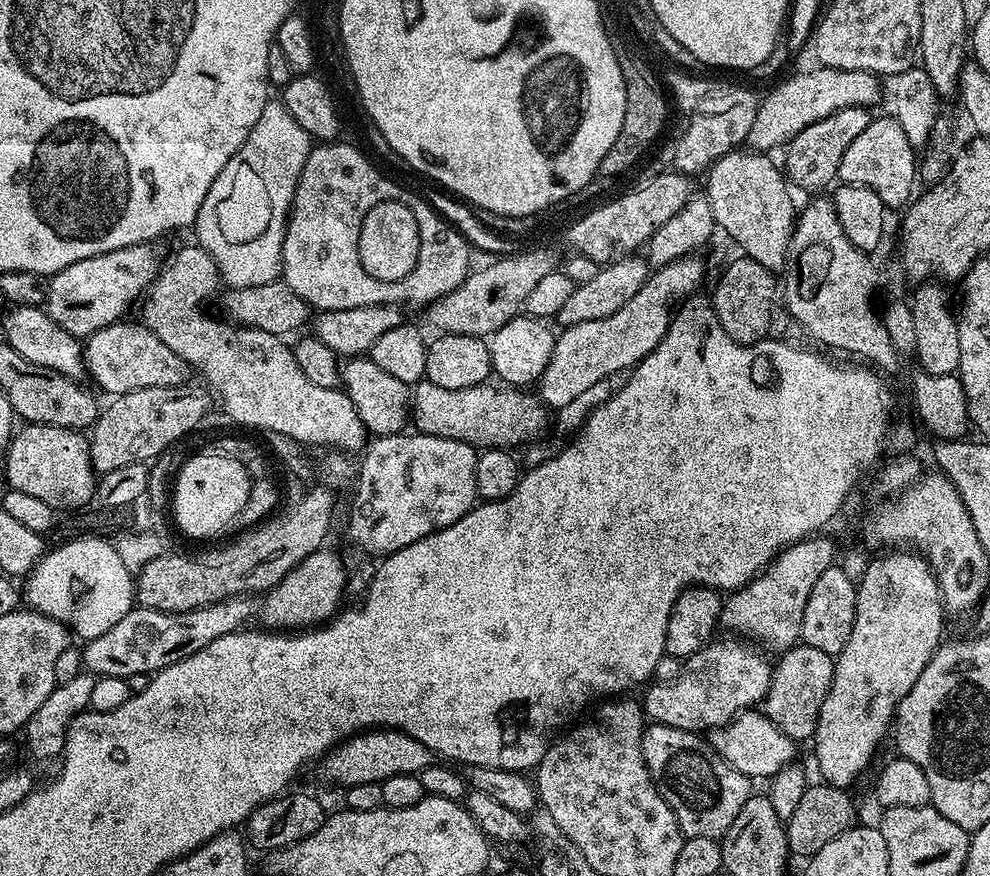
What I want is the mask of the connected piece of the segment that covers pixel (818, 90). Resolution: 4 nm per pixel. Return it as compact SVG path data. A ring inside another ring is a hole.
M815 66L809 72L800 72L789 80L784 80L768 97L763 97L758 106L758 114L754 114L754 126L750 126L750 134L746 141L747 147L753 152L771 153L771 148L787 145L806 126L826 119L828 115L834 114L846 107L862 107L869 110L875 109L881 103L880 90L882 87L881 77L875 76L872 72L862 70L834 70L823 66Z

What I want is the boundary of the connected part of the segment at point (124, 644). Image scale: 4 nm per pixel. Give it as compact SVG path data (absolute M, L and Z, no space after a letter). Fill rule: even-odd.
M251 595L231 596L222 602L214 602L198 610L185 612L163 612L143 606L133 606L106 634L87 641L83 645L84 668L97 677L119 676L125 678L132 674L155 674L168 668L198 650L210 646L218 638L231 632L239 632L251 616L258 612L258 604Z

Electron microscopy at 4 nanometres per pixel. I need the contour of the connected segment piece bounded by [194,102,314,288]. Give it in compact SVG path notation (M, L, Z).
M269 102L262 110L262 118L254 122L250 138L242 142L238 154L222 166L222 174L214 178L206 198L196 215L195 243L208 252L218 266L221 281L228 288L262 286L281 275L280 259L284 245L284 231L288 225L288 214L292 210L292 199L298 186L298 178L306 166L306 158L312 153L314 141L284 108L283 103Z

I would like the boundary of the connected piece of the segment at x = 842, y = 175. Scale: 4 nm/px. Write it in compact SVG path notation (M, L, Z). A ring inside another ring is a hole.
M880 114L878 117L877 115L870 120L866 130L847 147L846 154L842 157L838 180L840 184L866 186L870 190L874 190L874 194L878 194L878 198L882 198L885 209L903 209L917 191L917 149L910 146L906 133L902 131L902 126L898 126L898 122L894 122L892 116Z

